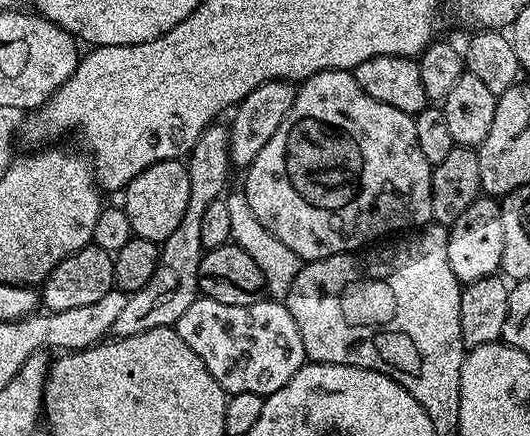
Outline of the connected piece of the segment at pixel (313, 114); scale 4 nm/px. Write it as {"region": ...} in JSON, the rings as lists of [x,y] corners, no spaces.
{"region":[[[349,70],[316,72],[297,88],[297,97],[291,110],[287,110],[287,118],[279,122],[279,130],[271,134],[271,142],[259,150],[244,176],[243,191],[255,218],[283,246],[295,250],[303,262],[355,252],[377,242],[372,240],[380,236],[421,230],[433,220],[433,170],[419,150],[413,116],[371,98],[371,94],[357,85]]]}

